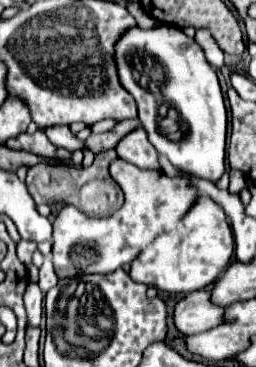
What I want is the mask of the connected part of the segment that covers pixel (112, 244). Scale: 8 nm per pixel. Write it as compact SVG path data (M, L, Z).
M124 160L110 164L110 174L124 192L124 204L108 220L84 220L82 212L74 206L64 206L54 220L52 236L52 262L58 278L82 274L108 274L124 264L130 264L138 252L162 232L172 232L184 218L190 204L196 202L198 190L184 178L168 178L162 172L140 170Z

